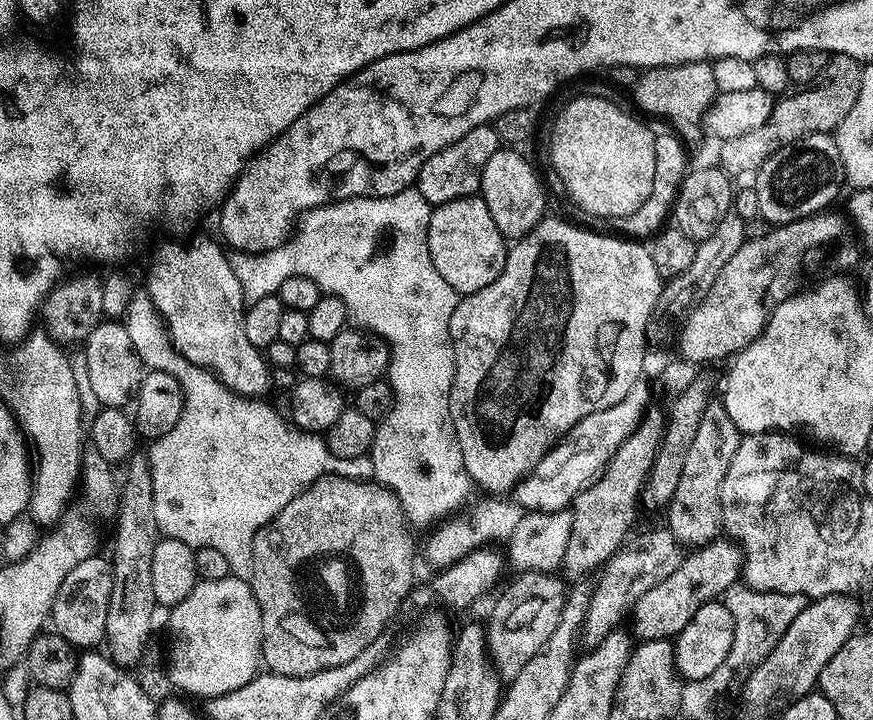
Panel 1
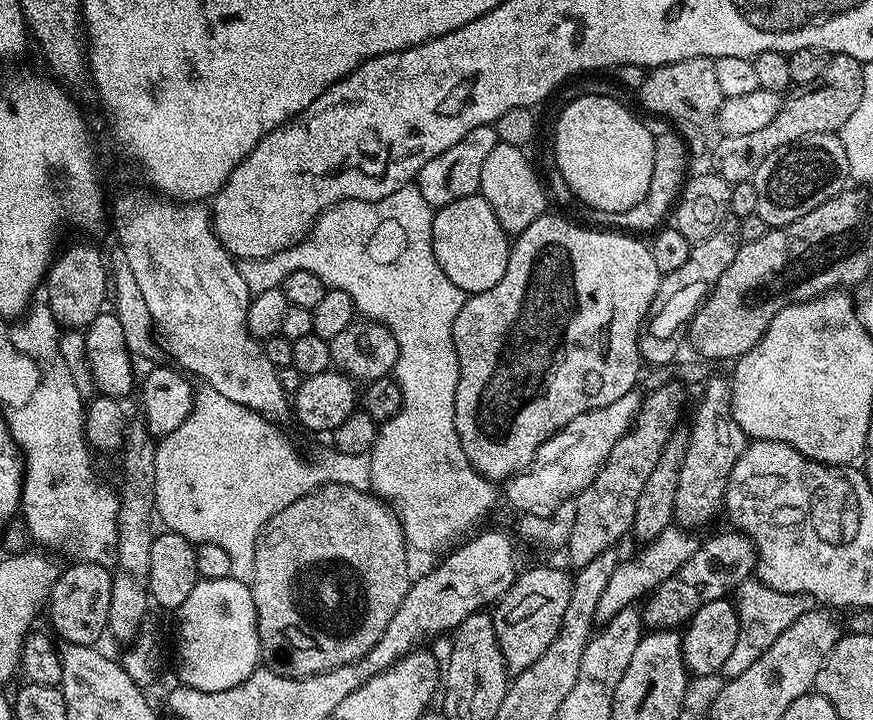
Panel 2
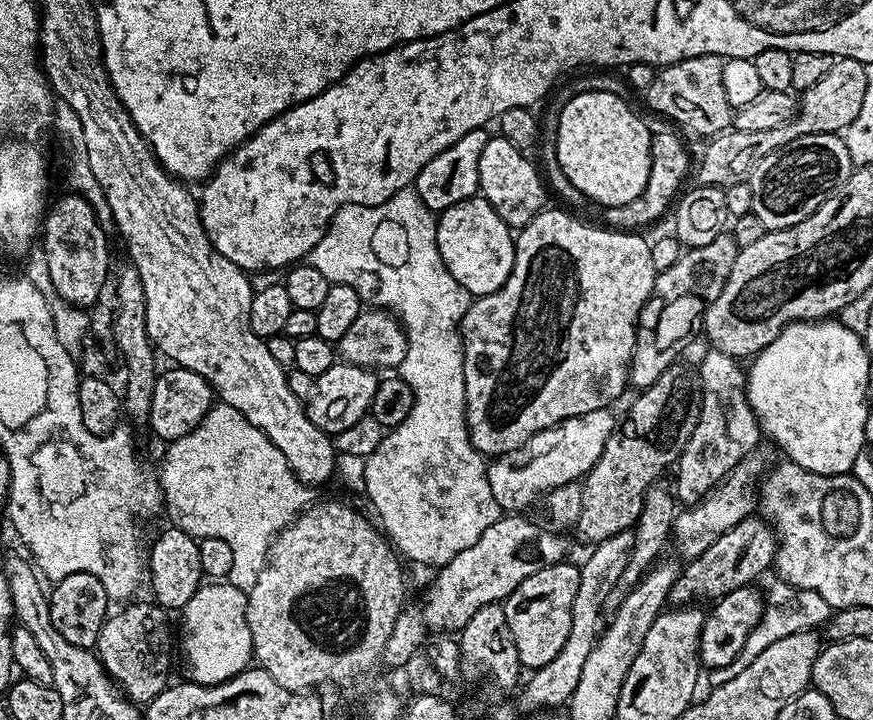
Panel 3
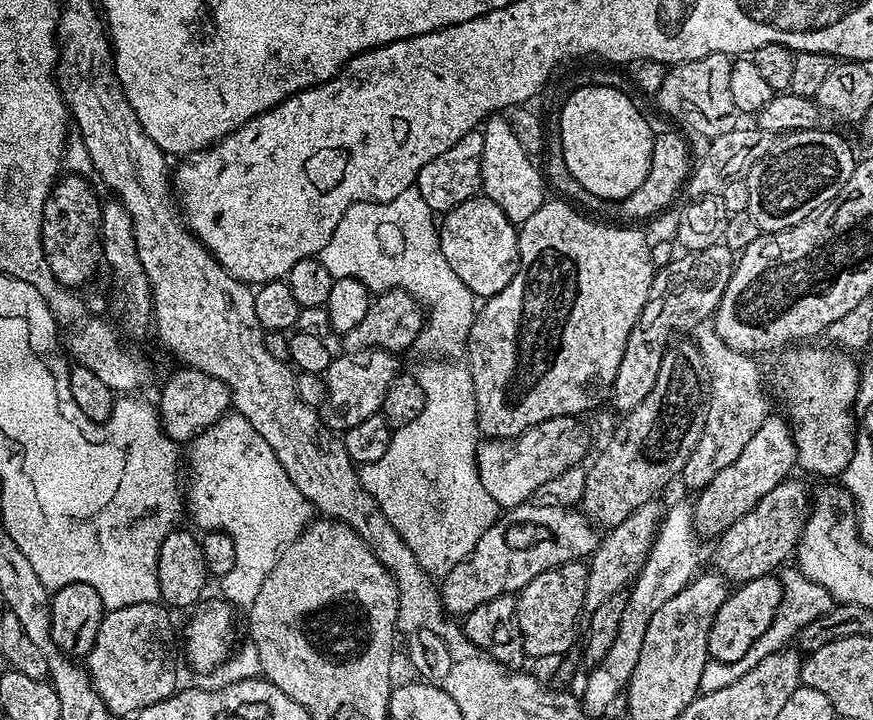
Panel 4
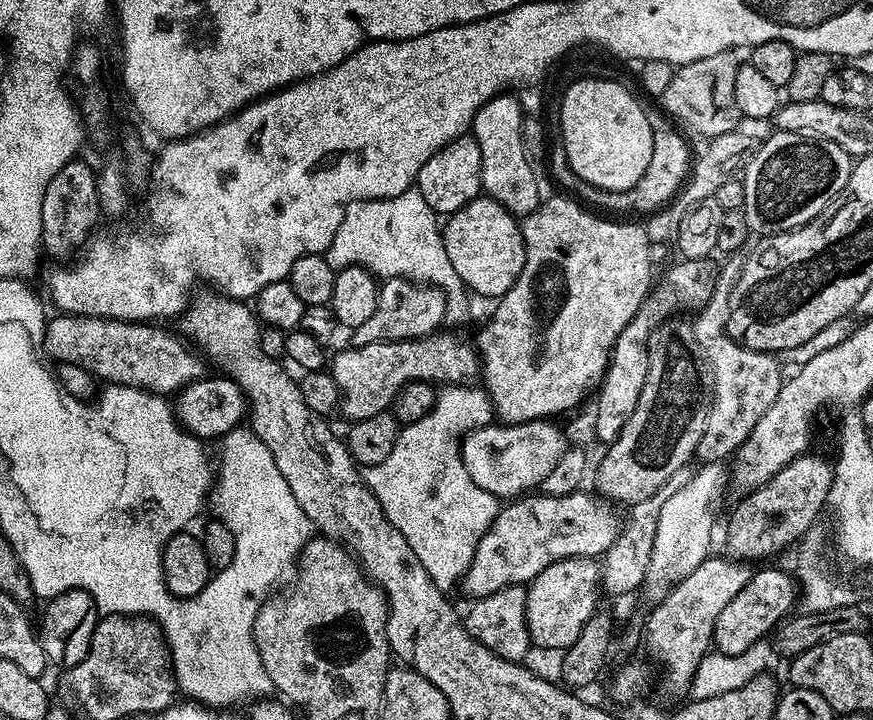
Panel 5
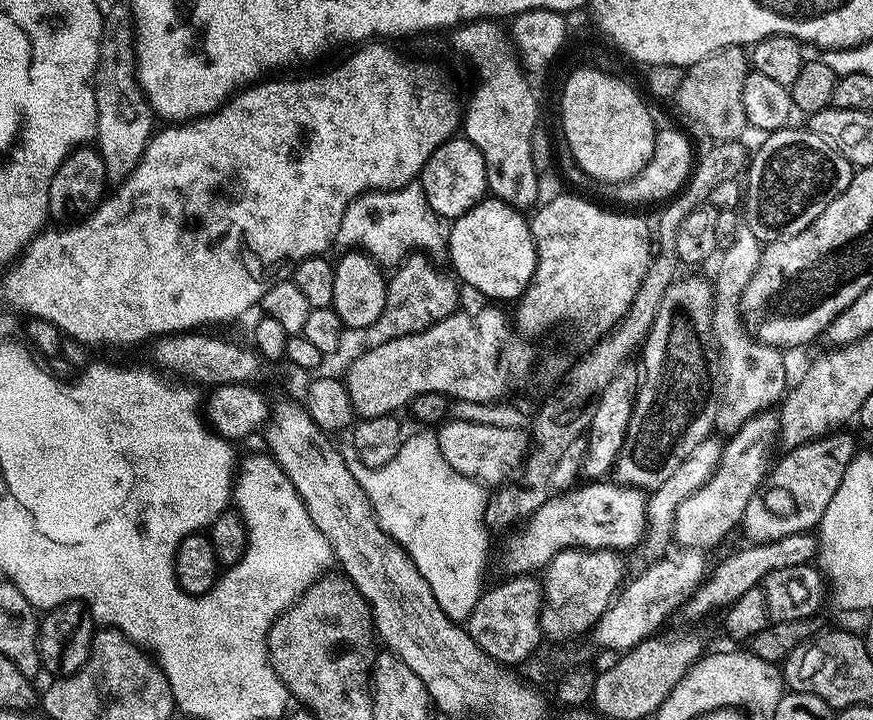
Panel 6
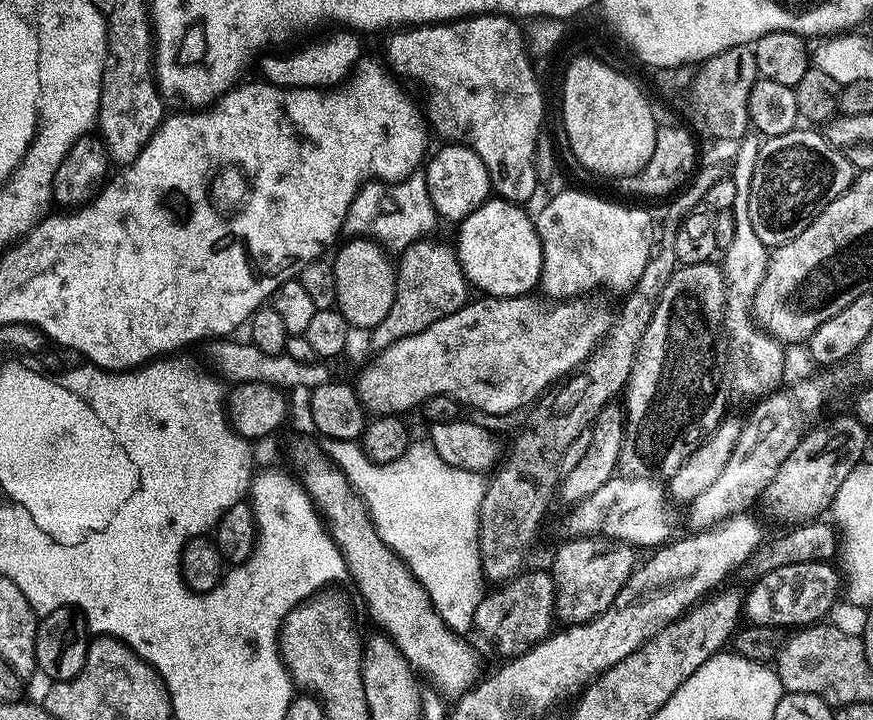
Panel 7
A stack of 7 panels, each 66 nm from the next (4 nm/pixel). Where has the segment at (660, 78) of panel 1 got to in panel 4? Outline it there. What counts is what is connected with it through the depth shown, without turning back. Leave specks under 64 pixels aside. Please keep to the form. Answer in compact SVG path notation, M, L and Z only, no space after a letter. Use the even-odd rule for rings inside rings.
M708 52L706 58L688 60L685 64L673 64L662 78L662 90L658 90L654 103L672 120L685 124L703 138L721 136L738 126L738 113L730 91L730 70L733 57L721 52Z

